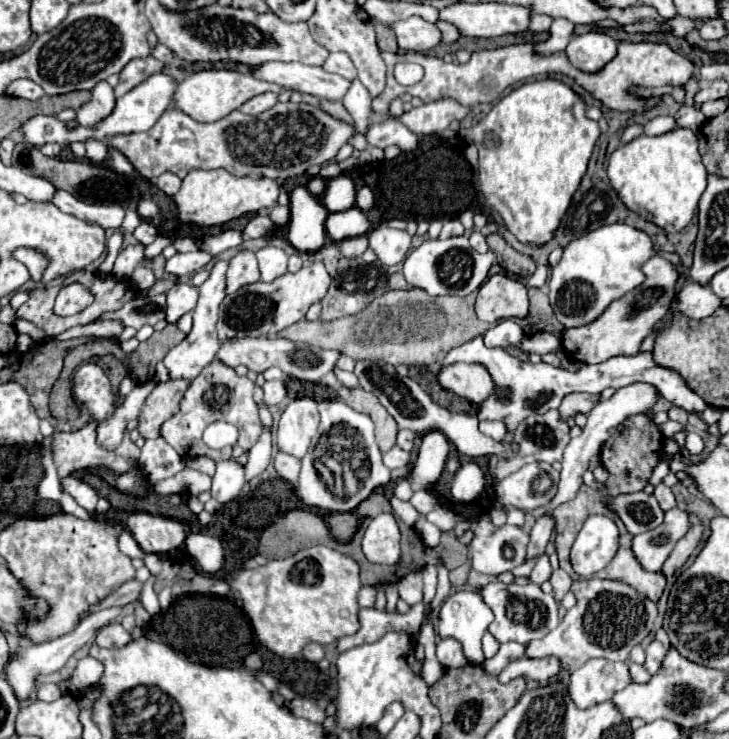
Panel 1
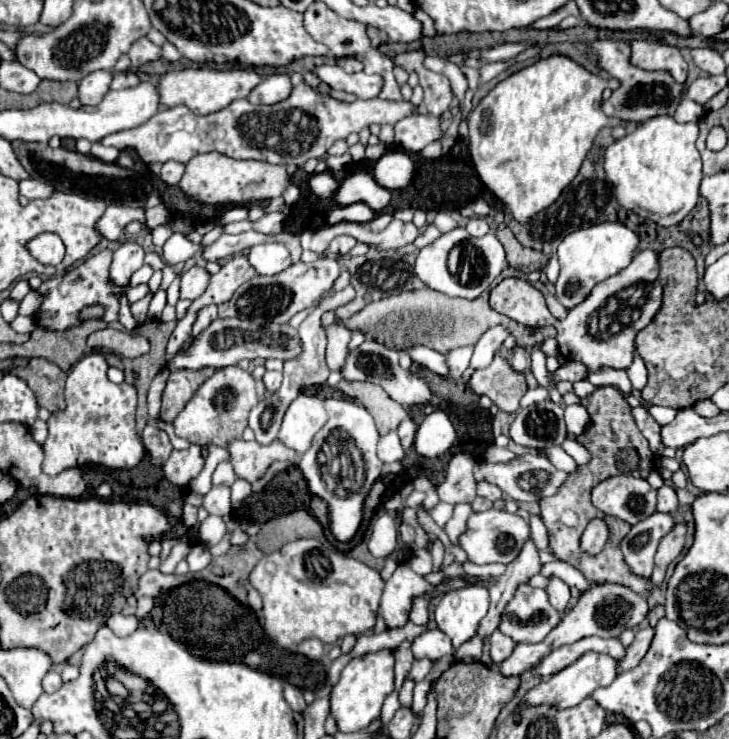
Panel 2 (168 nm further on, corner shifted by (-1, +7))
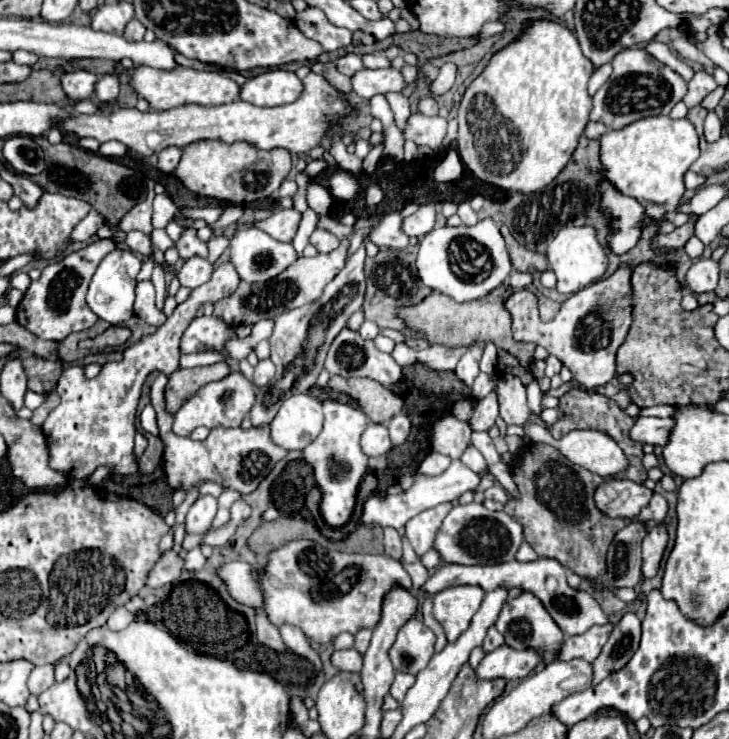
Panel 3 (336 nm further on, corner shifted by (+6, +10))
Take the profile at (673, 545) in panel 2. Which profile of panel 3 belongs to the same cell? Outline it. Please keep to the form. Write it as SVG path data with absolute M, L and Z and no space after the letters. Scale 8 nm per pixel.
M656 524L648 530L648 536L642 542L642 574L644 574L644 578L656 576L662 554L666 550L666 542L668 542L668 532L666 532L664 524Z

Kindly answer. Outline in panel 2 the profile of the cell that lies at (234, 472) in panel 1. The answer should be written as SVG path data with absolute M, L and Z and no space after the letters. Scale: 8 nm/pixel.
M213 487L205 497L203 497L203 507L209 515L225 517L231 513L231 499L229 499L229 487Z

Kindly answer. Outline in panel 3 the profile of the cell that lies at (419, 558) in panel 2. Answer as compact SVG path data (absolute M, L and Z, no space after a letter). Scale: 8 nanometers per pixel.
M440 504L428 508L406 524L406 538L410 540L416 556L426 554L434 546L434 536L438 534L438 528L442 526L442 520L450 512L450 508L452 504Z

